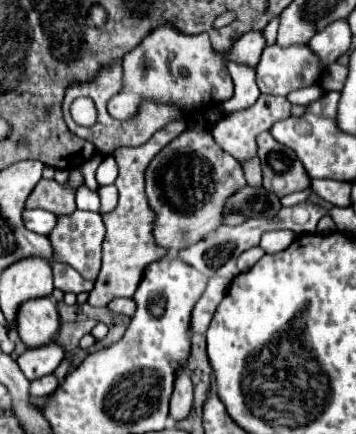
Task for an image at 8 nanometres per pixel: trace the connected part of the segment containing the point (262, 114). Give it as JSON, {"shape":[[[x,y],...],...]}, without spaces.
{"shape":[[[259,95],[255,105],[243,109],[225,113],[217,123],[207,125],[207,131],[213,135],[213,139],[221,145],[221,149],[229,155],[233,155],[239,163],[245,163],[253,157],[257,157],[257,135],[263,131],[269,131],[275,121],[287,119],[291,115],[291,103],[287,97],[273,97],[273,95]]]}

